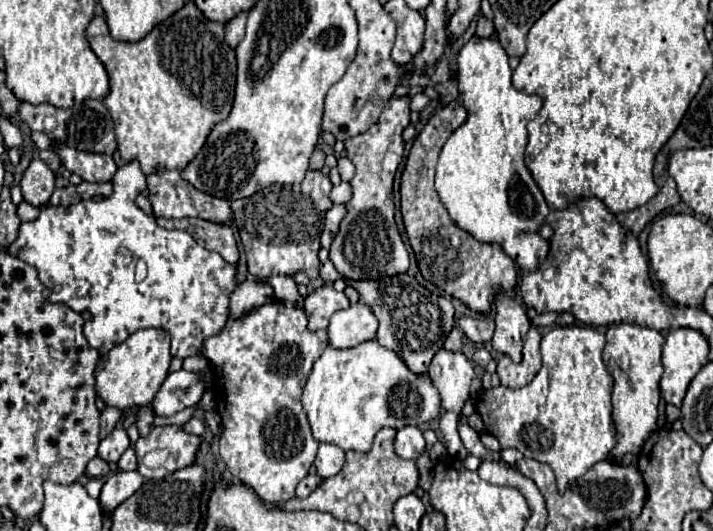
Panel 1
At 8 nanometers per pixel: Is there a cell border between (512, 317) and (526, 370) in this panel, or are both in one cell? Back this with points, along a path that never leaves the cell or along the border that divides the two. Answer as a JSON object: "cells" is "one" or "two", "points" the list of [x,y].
{"cells":"two","points":[[499,355],[505,354],[509,356],[513,363],[521,362],[525,339],[532,326]]}

